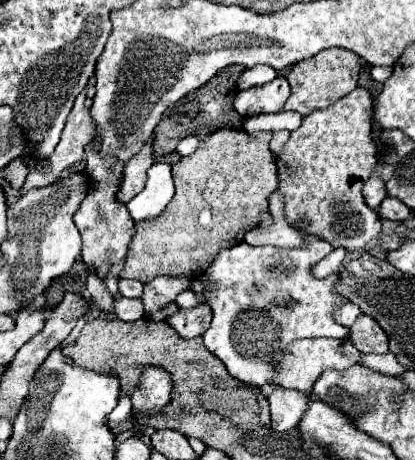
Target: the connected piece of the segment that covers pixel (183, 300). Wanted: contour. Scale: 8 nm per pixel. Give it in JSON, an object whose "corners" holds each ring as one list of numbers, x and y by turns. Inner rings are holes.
{"corners":[[190,288,180,292,178,294,175,302,180,306,180,308,190,308,190,306,197,306,202,301,202,297,196,295,196,292,192,292]]}

